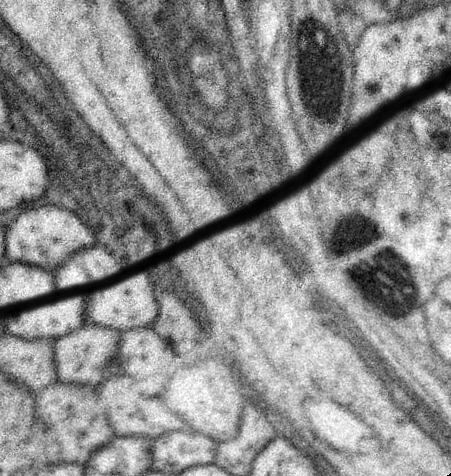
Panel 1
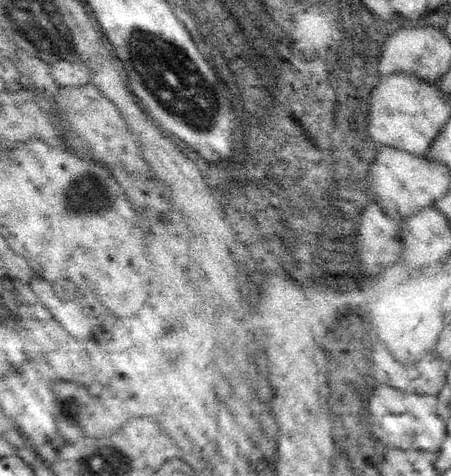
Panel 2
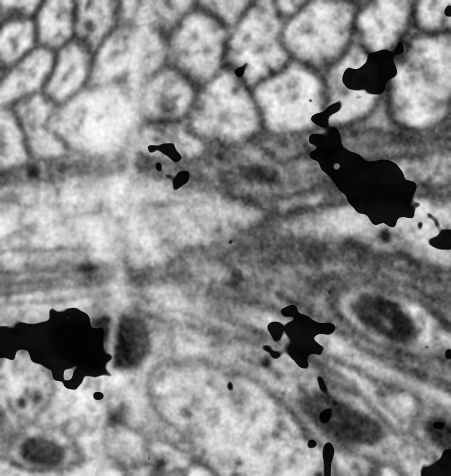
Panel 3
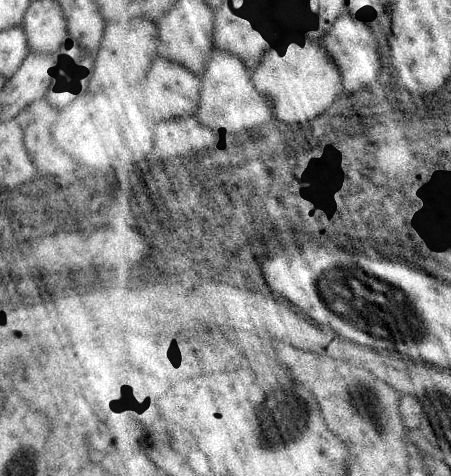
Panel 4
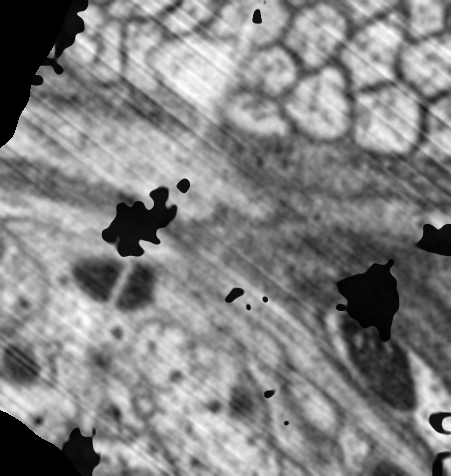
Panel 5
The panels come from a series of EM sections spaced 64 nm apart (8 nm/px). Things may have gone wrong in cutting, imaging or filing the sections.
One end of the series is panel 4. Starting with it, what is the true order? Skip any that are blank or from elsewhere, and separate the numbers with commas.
4, 2, 5, 3, 1

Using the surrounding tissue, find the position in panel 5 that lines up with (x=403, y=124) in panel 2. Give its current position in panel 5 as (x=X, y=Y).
(x=386, y=117)

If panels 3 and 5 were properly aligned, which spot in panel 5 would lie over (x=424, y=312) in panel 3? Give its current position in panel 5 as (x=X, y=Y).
(x=421, y=371)

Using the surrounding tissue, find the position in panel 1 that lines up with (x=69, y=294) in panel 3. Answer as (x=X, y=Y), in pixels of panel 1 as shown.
(x=354, y=317)

